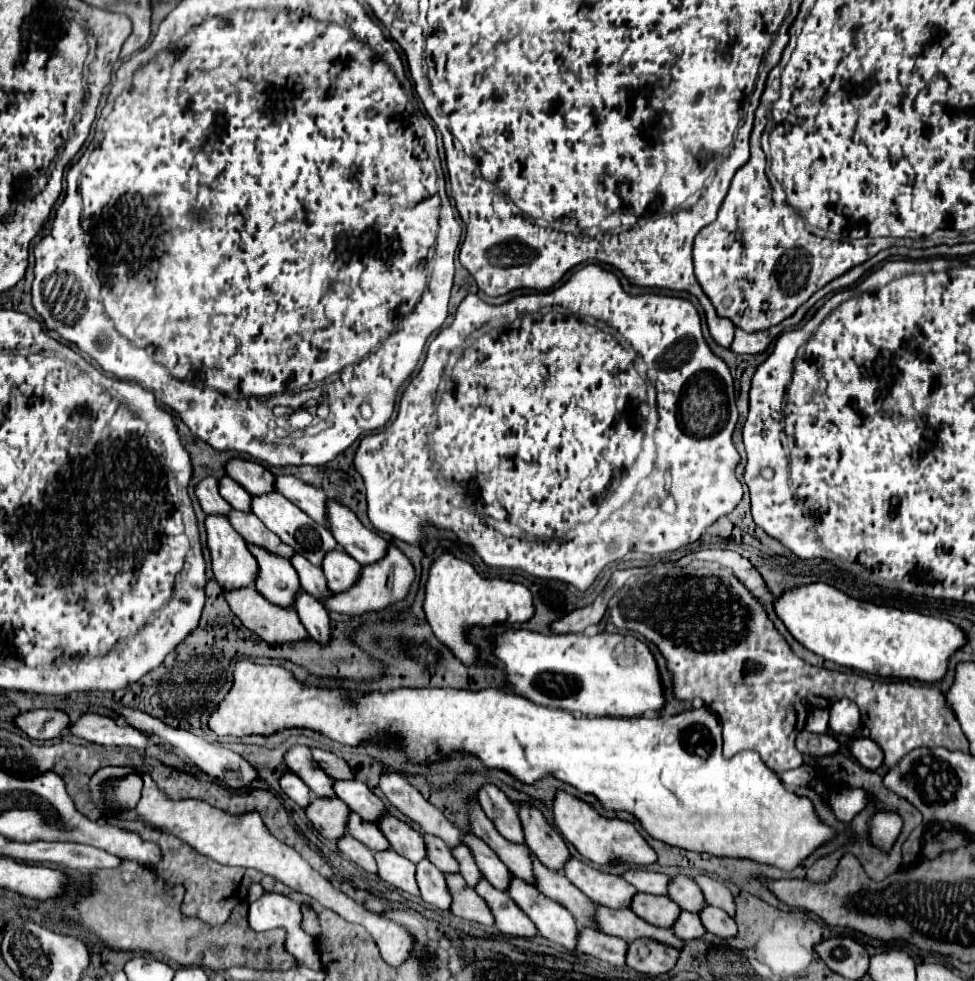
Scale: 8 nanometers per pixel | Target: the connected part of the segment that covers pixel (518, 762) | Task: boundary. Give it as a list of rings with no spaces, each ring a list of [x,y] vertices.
[[[240,660],[236,664],[236,672],[234,672],[234,686],[232,690],[228,692],[226,700],[220,704],[220,708],[210,716],[210,730],[216,732],[218,736],[226,736],[226,734],[232,734],[232,736],[244,736],[244,734],[272,734],[272,732],[278,732],[282,728],[292,728],[292,726],[300,726],[300,728],[312,728],[312,730],[318,730],[338,742],[344,742],[344,744],[350,744],[350,746],[356,746],[358,742],[362,742],[366,736],[382,736],[384,732],[392,732],[392,734],[398,734],[406,740],[408,744],[408,760],[410,762],[416,762],[416,764],[430,764],[434,760],[438,760],[436,756],[436,750],[440,748],[442,754],[450,754],[452,750],[466,750],[474,756],[478,756],[484,766],[488,768],[504,768],[508,774],[516,776],[518,780],[526,782],[526,784],[534,784],[536,780],[540,780],[542,776],[550,774],[574,788],[578,788],[580,792],[586,792],[586,794],[594,794],[602,806],[610,808],[610,810],[628,810],[632,812],[644,826],[644,830],[656,838],[656,840],[662,840],[666,844],[672,844],[672,846],[678,846],[678,848],[684,848],[684,850],[692,850],[692,852],[706,852],[710,856],[720,856],[720,858],[748,858],[748,860],[754,860],[758,864],[768,864],[768,866],[776,866],[780,870],[794,870],[796,866],[800,866],[810,854],[814,854],[820,846],[824,846],[826,842],[830,842],[834,838],[834,830],[824,822],[820,820],[820,816],[816,814],[812,802],[808,798],[800,798],[796,796],[794,792],[786,790],[786,786],[782,784],[780,776],[776,772],[772,772],[760,758],[760,754],[756,754],[754,750],[744,750],[740,752],[738,756],[730,758],[730,760],[724,760],[722,758],[722,734],[720,734],[720,724],[718,724],[718,718],[716,714],[712,714],[708,708],[698,708],[698,710],[688,710],[688,712],[682,712],[682,714],[676,714],[676,716],[670,716],[668,720],[658,720],[658,718],[636,718],[636,720],[612,720],[612,718],[578,718],[570,712],[564,712],[564,710],[556,710],[556,708],[548,708],[548,706],[542,706],[542,704],[534,704],[532,700],[520,696],[520,694],[514,694],[514,692],[506,692],[502,688],[486,688],[486,690],[456,690],[456,688],[400,688],[400,690],[392,690],[392,692],[386,692],[386,694],[380,694],[380,692],[372,692],[372,694],[356,694],[354,702],[350,702],[340,690],[332,692],[332,690],[318,690],[318,688],[304,688],[302,684],[298,684],[298,680],[284,668],[280,666],[260,666],[260,664],[252,664],[250,660]]]

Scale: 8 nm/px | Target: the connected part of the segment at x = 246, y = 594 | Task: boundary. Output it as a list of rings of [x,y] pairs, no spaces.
[[[240,588],[240,590],[230,590],[224,594],[226,602],[230,604],[232,612],[240,618],[240,622],[258,634],[262,640],[272,642],[272,644],[284,644],[284,642],[298,642],[298,640],[308,640],[310,634],[304,630],[296,610],[284,610],[280,606],[272,606],[256,588]]]

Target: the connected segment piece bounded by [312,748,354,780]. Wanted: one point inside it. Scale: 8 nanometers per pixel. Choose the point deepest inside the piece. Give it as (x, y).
(335, 767)

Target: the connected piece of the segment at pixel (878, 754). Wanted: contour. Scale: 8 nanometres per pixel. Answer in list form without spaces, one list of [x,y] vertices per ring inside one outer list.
[[[856,738],[850,742],[850,748],[856,760],[868,770],[878,770],[884,764],[884,750],[870,738]]]

